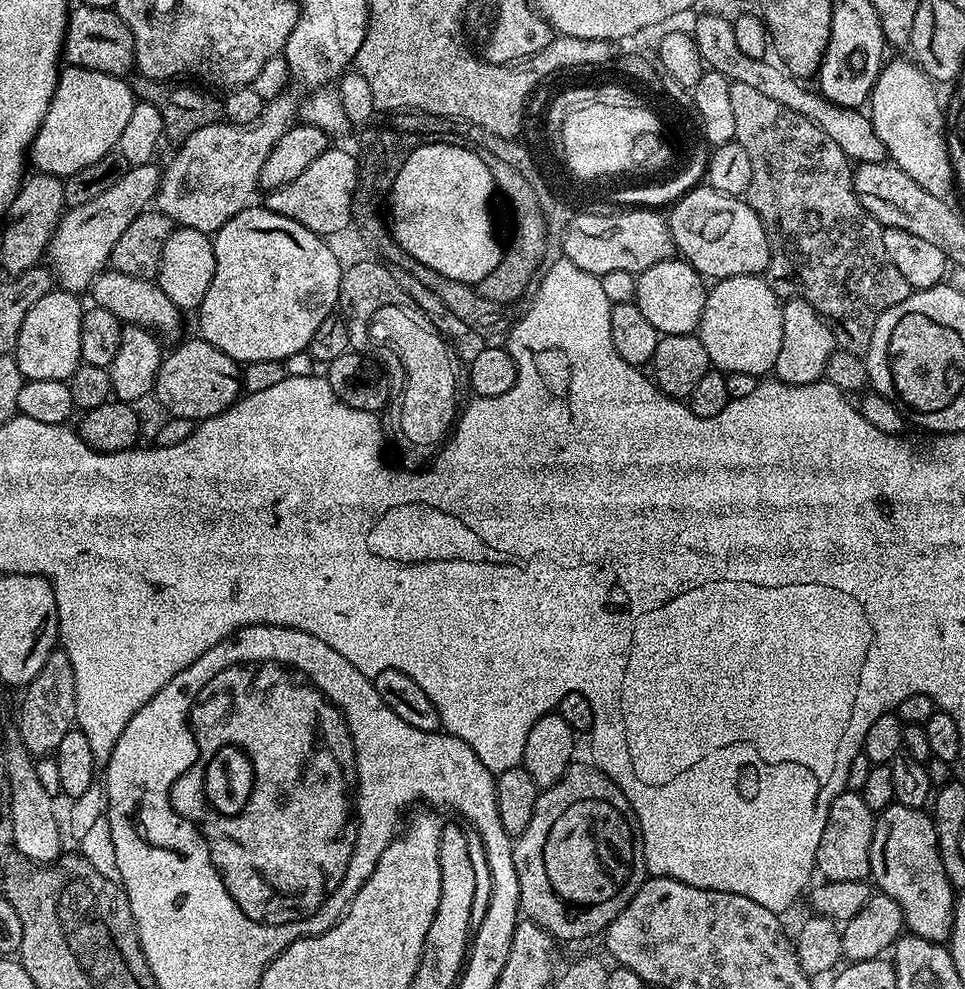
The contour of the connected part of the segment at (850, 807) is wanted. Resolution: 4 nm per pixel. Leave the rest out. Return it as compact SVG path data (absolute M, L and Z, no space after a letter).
M856 790L840 792L838 798L831 803L826 828L815 854L816 869L825 881L858 881L871 875L869 850L870 842L873 841L875 817L875 813L872 813L865 799Z

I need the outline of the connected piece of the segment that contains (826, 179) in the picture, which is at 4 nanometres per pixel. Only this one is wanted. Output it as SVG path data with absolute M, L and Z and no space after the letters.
M743 82L730 83L730 102L734 109L735 143L740 144L742 150L746 150L747 156L750 157L752 181L750 182L750 190L746 199L748 205L754 210L754 214L758 214L758 218L764 224L764 229L768 235L768 245L772 255L766 273L768 285L781 298L795 298L810 302L810 306L814 306L814 310L818 310L818 314L828 321L828 327L835 334L837 345L843 351L857 354L867 353L870 338L874 334L874 326L878 322L878 318L882 318L882 314L886 310L890 310L890 306L902 302L914 290L906 282L906 278L902 278L901 272L898 271L898 266L894 266L894 262L890 262L890 254L886 254L884 228L863 208L862 202L856 196L853 184L854 168L847 154L838 146L838 142L834 142L834 138L827 136L814 122L810 122L802 114L782 106L782 102L774 102L774 98L766 98L766 94L753 90L751 86L745 86Z

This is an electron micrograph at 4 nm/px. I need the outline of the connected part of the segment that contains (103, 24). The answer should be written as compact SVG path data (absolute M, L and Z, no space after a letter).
M77 3L68 13L68 28L64 32L62 60L65 65L86 70L98 70L121 78L133 71L136 62L134 34L122 22L120 15L112 8L95 8Z

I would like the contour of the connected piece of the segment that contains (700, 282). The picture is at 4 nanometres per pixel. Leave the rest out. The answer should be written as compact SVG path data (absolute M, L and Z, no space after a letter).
M683 258L657 262L650 270L642 270L636 276L638 310L650 321L650 326L666 336L692 334L699 329L702 310L706 306L708 288L705 277L694 270Z

